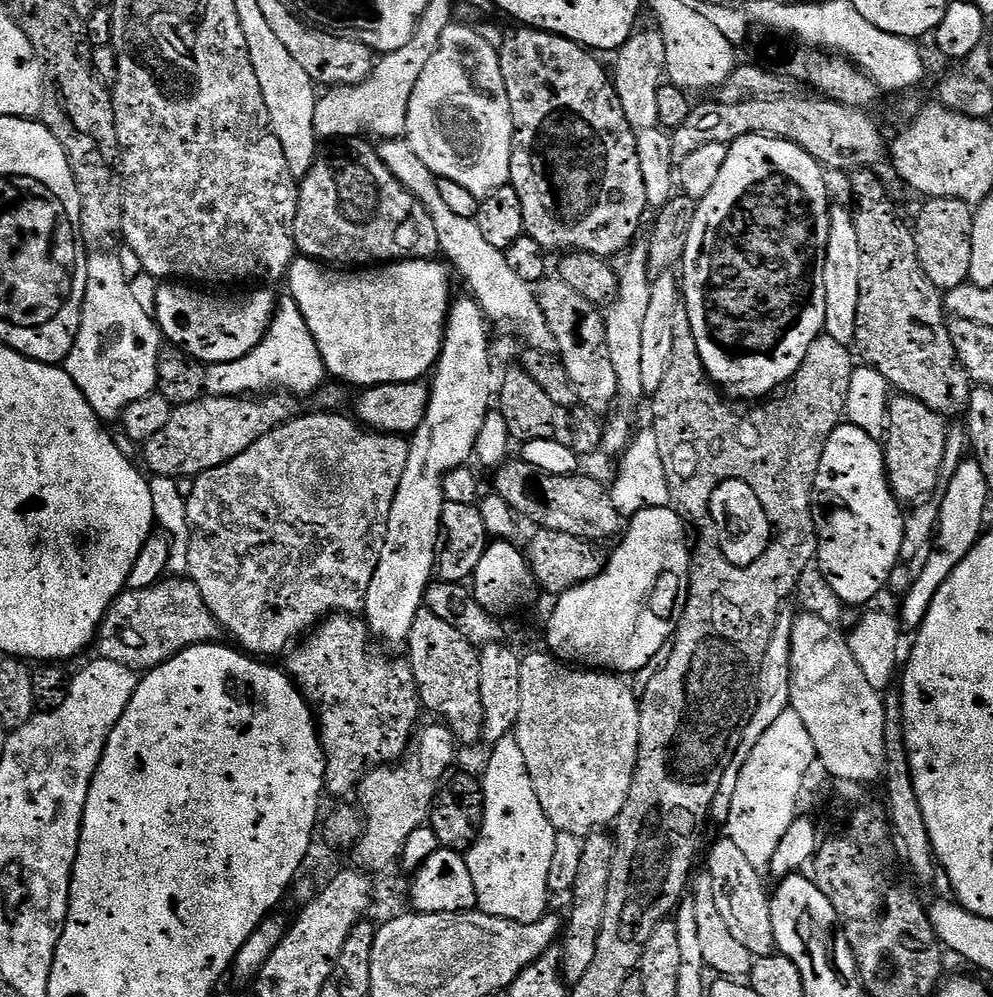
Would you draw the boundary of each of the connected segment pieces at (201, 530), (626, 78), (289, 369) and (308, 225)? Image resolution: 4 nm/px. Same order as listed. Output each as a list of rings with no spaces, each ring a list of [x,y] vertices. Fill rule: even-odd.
[[[312,410],[309,416],[297,414],[292,420],[270,430],[270,434],[258,438],[258,442],[242,450],[242,454],[230,458],[230,462],[214,470],[206,470],[201,476],[191,481],[192,493],[189,491],[186,496],[188,506],[187,575],[203,607],[212,616],[213,621],[217,625],[220,623],[237,640],[235,643],[253,657],[272,658],[268,656],[278,655],[283,648],[291,649],[301,637],[311,633],[321,621],[333,614],[363,613],[366,590],[370,590],[370,578],[374,578],[374,570],[378,570],[378,558],[382,554],[390,510],[400,485],[400,479],[406,470],[409,441],[402,436],[387,436],[385,432],[373,432],[361,426],[355,419],[347,420],[344,416],[336,415],[340,414],[332,410]]]
[[[637,30],[623,46],[616,49],[616,65],[610,68],[610,83],[614,89],[614,100],[624,111],[623,119],[633,130],[654,128],[658,125],[658,94],[656,93],[666,69],[666,50],[664,39],[659,31],[643,32]]]
[[[277,303],[272,323],[260,344],[229,364],[213,364],[204,373],[204,391],[210,396],[272,394],[283,390],[297,398],[315,393],[325,383],[326,373],[314,338],[298,309]],[[324,380],[324,381],[323,381]]]
[[[352,138],[341,143],[344,145],[329,158],[328,164],[313,164],[299,181],[300,201],[292,231],[297,253],[328,266],[364,266],[369,262],[433,259],[440,252],[440,243],[431,216],[413,192],[407,192],[398,178],[394,178],[392,171],[382,162],[379,151],[364,140],[367,139]]]

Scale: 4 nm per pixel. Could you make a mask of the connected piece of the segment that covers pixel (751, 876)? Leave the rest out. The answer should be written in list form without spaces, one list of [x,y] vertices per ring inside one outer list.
[[[721,838],[709,850],[708,876],[718,914],[722,914],[722,922],[726,922],[726,930],[730,930],[734,939],[746,946],[752,957],[773,955],[769,889],[764,889],[764,884],[760,881],[761,873],[750,866],[750,862],[746,862],[746,856],[738,850],[738,846],[734,846],[732,840]]]

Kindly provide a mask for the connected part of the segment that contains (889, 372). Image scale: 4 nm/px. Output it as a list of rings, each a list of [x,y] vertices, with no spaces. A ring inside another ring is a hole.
[[[856,170],[851,173],[852,176],[852,228],[856,231],[854,243],[860,258],[860,277],[858,278],[858,314],[856,315],[856,339],[854,341],[855,351],[858,353],[867,367],[878,370],[878,374],[882,374],[884,381],[888,383],[897,393],[909,396],[915,400],[920,400],[930,410],[934,410],[939,416],[951,418],[965,411],[968,407],[968,399],[973,390],[970,383],[968,373],[964,367],[960,365],[960,359],[956,356],[956,351],[952,346],[952,339],[948,334],[948,326],[945,320],[946,309],[942,299],[940,289],[935,288],[930,282],[930,278],[926,278],[926,274],[922,270],[922,266],[916,257],[916,247],[914,246],[914,238],[912,237],[912,228],[904,225],[900,221],[900,216],[896,213],[896,204],[888,197],[886,189],[880,185],[880,180],[875,176],[872,170]]]

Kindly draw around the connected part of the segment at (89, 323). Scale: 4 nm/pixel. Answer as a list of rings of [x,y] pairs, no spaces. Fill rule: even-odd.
[[[96,250],[87,257],[88,277],[84,291],[84,305],[80,311],[80,329],[74,346],[62,367],[70,374],[72,381],[82,390],[86,402],[101,421],[109,422],[121,415],[130,402],[138,402],[153,395],[158,385],[158,358],[162,351],[162,337],[156,321],[138,302],[130,276],[124,273],[124,264],[116,256],[108,256],[107,251]]]

